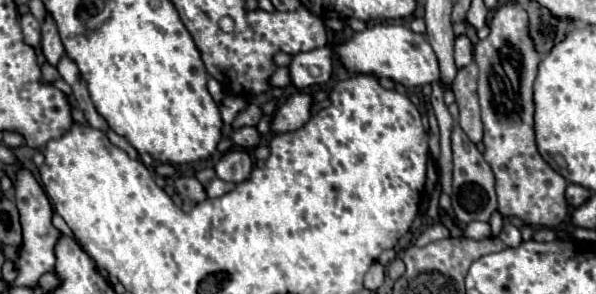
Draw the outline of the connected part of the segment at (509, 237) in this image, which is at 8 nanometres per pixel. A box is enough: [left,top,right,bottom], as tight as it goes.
[500,221,522,247]

